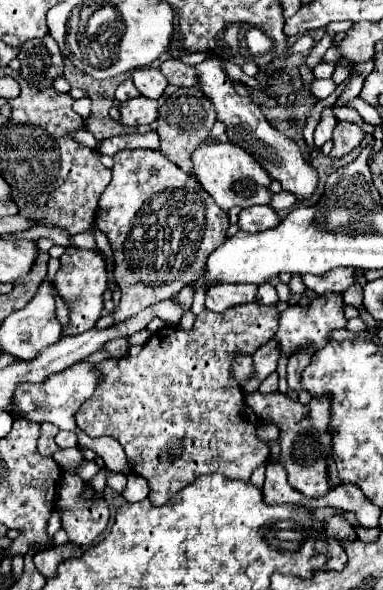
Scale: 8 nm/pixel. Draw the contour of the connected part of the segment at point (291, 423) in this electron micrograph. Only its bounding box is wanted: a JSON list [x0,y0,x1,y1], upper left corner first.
[245,392,333,498]

